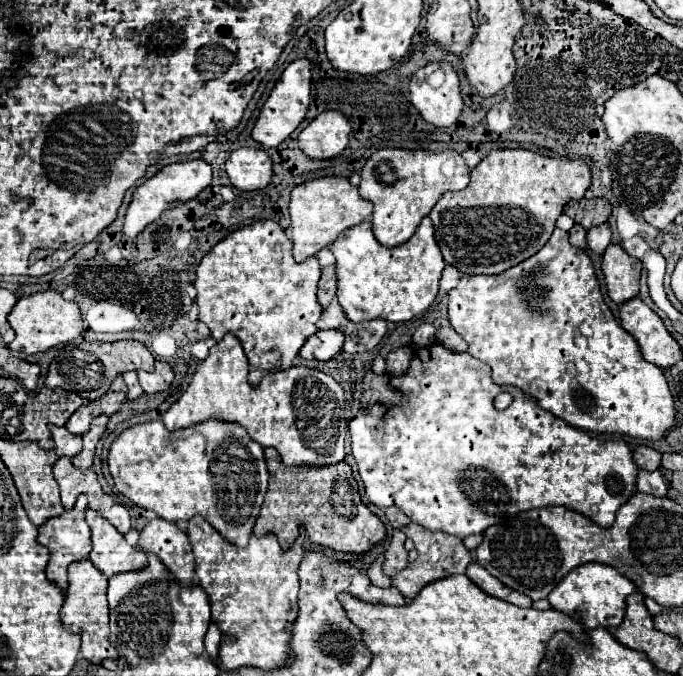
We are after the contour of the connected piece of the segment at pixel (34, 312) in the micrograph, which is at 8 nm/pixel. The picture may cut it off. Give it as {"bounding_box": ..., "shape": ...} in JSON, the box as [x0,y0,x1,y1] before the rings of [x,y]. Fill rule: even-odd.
{"bounding_box":[9,290,83,354],"shape":[[[47,290],[47,292],[39,292],[33,296],[21,298],[15,304],[13,312],[9,314],[9,324],[17,334],[15,340],[9,344],[9,348],[13,352],[25,352],[25,354],[45,352],[57,344],[65,344],[65,342],[75,340],[83,332],[83,320],[81,320],[79,306],[75,302],[65,300],[55,290]]]}

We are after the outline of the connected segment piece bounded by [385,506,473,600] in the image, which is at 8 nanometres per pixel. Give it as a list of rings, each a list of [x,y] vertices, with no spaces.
[[[395,506],[387,508],[387,510],[385,510],[385,516],[387,516],[387,520],[391,522],[393,528],[401,530],[407,538],[411,538],[411,540],[415,542],[415,550],[419,552],[417,560],[411,562],[403,572],[399,572],[399,574],[393,578],[393,586],[395,586],[407,600],[413,600],[413,598],[421,592],[421,588],[425,588],[427,584],[431,584],[431,582],[435,582],[435,580],[441,580],[441,578],[447,578],[447,576],[453,576],[453,574],[465,574],[465,570],[467,570],[467,566],[471,564],[473,558],[471,558],[471,552],[463,546],[461,538],[457,538],[457,536],[453,536],[453,534],[447,534],[447,532],[441,532],[441,530],[431,532],[431,530],[427,530],[427,528],[423,528],[423,526],[411,522],[411,520],[409,520],[399,508],[395,508]]]

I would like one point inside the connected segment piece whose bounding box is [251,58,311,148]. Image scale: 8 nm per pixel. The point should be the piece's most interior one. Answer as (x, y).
(284, 111)

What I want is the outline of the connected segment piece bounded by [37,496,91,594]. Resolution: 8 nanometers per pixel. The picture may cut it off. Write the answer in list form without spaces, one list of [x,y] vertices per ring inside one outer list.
[[[79,496],[77,504],[73,510],[65,510],[61,516],[55,516],[53,520],[47,520],[41,528],[39,528],[39,536],[37,540],[51,548],[51,558],[49,558],[49,564],[47,564],[47,580],[53,582],[63,594],[67,592],[67,568],[73,564],[73,562],[81,562],[81,560],[87,560],[89,558],[89,552],[91,552],[91,540],[89,540],[89,526],[85,522],[85,510],[87,510],[87,496]]]

